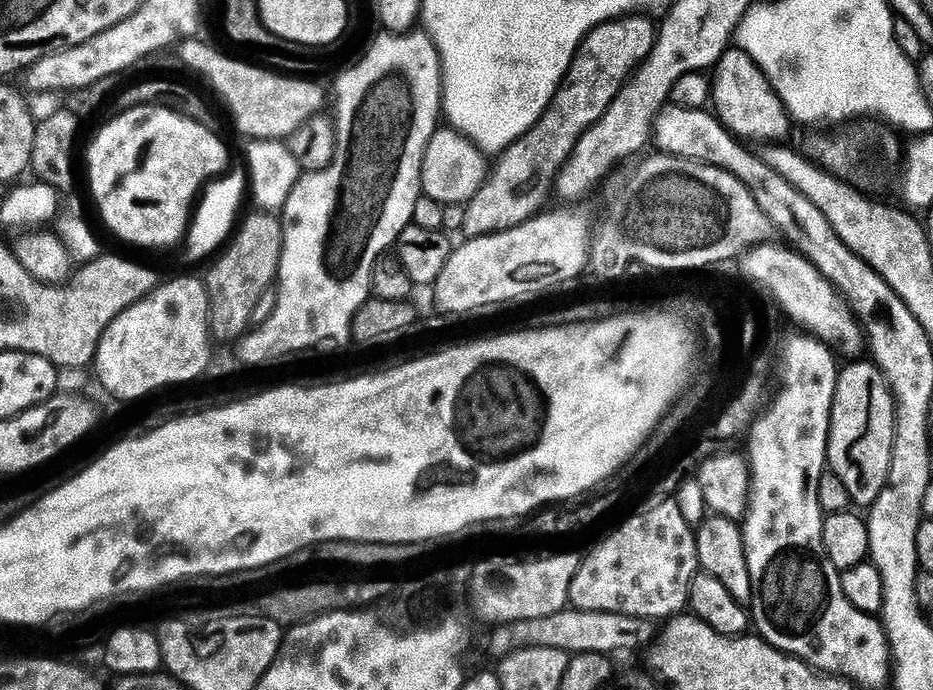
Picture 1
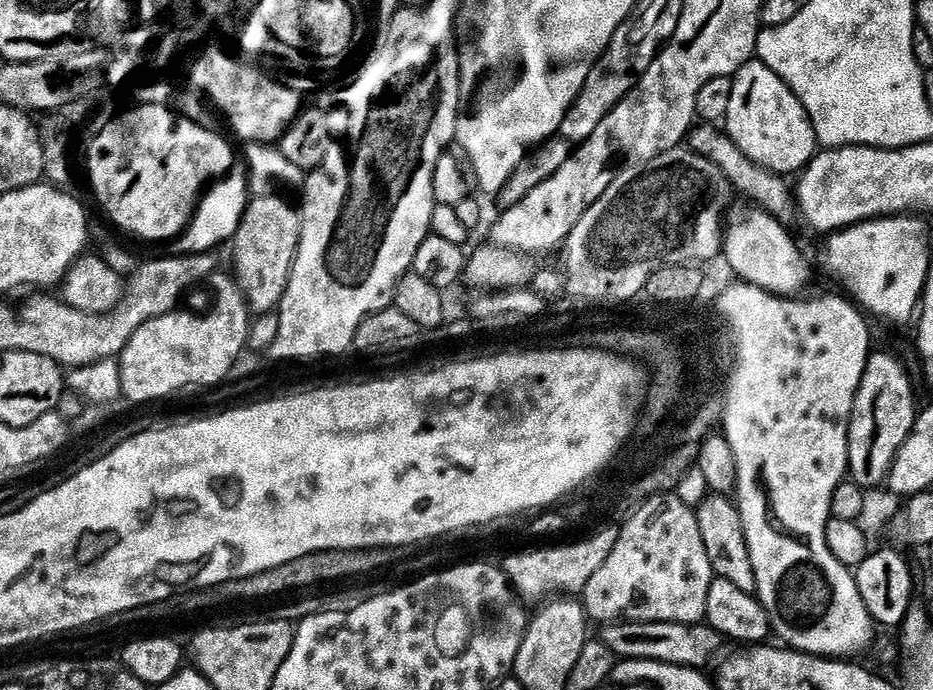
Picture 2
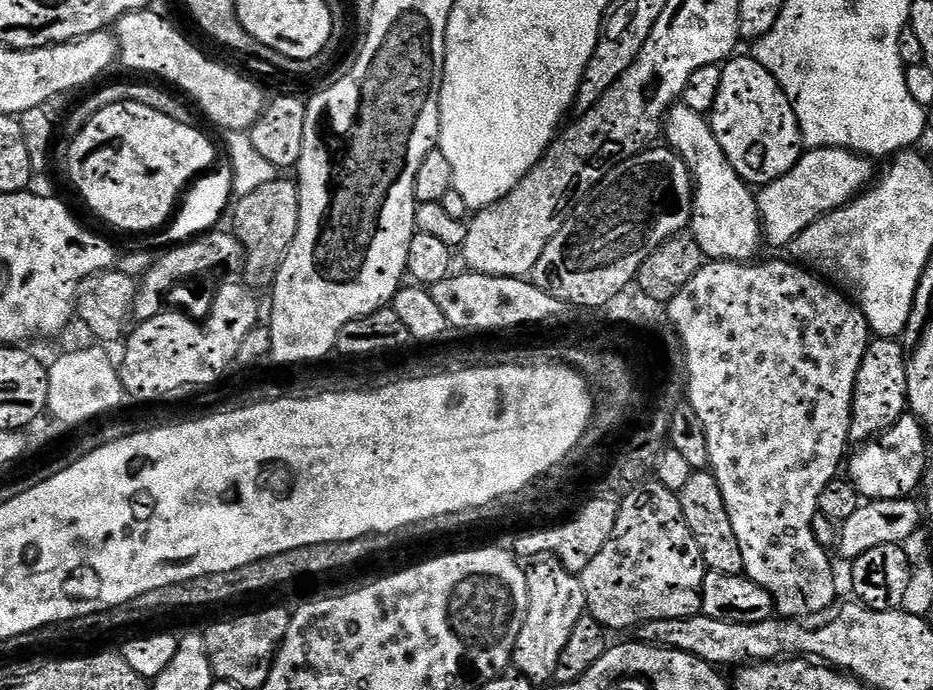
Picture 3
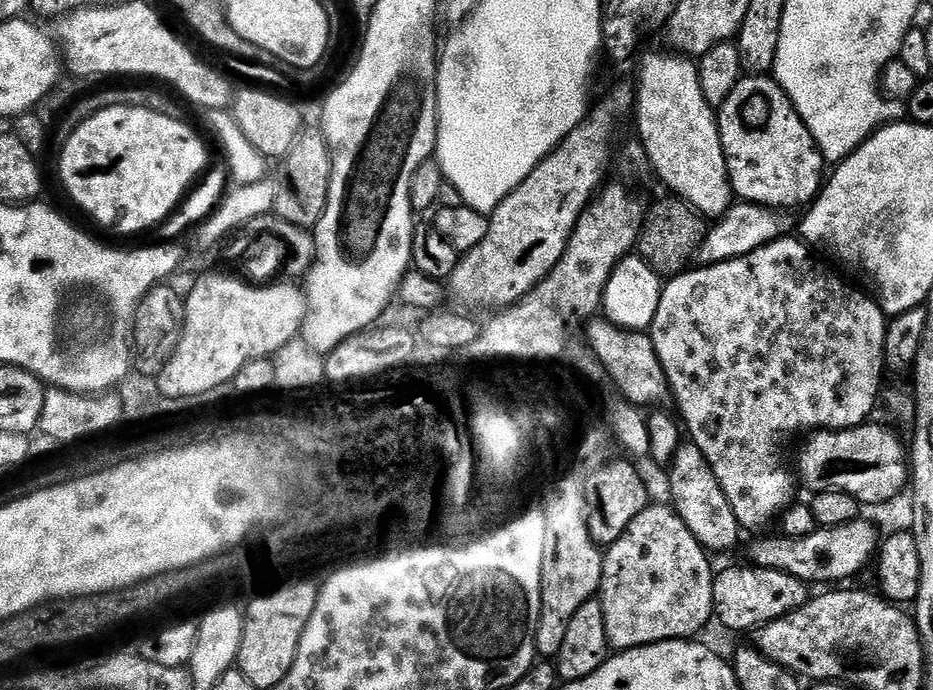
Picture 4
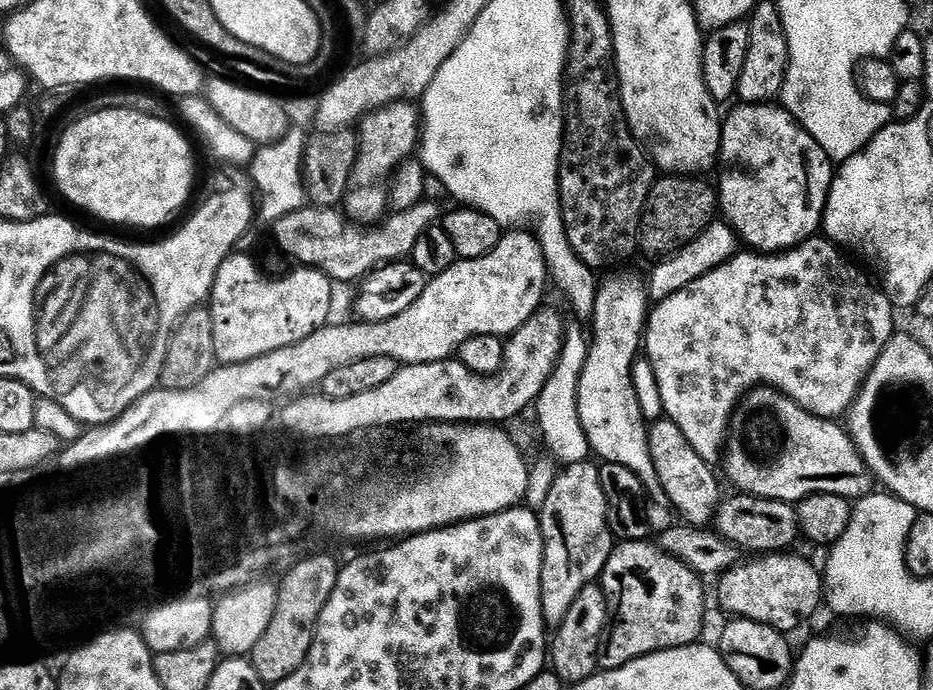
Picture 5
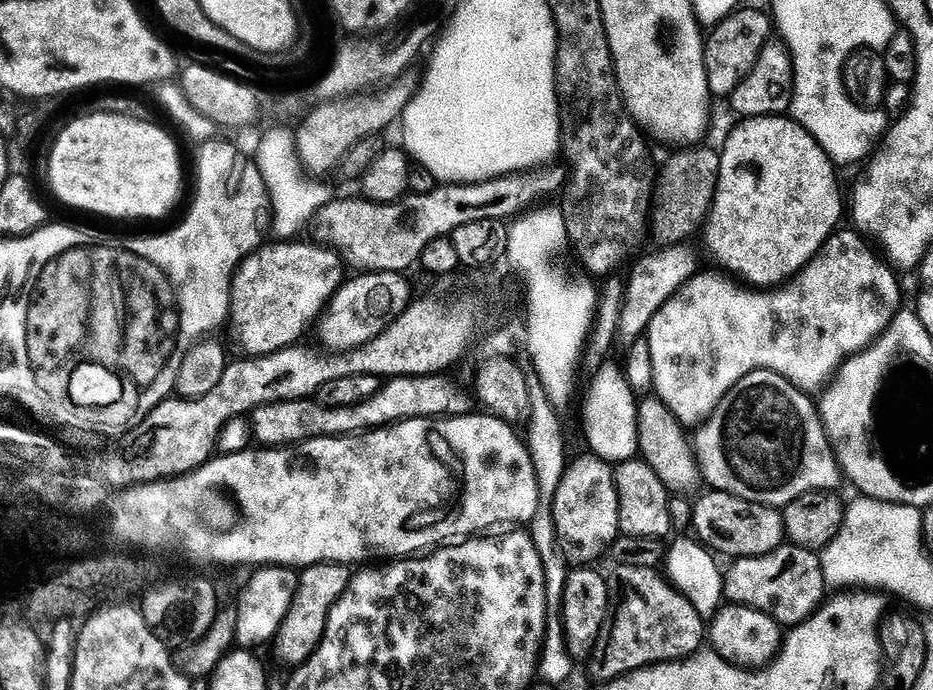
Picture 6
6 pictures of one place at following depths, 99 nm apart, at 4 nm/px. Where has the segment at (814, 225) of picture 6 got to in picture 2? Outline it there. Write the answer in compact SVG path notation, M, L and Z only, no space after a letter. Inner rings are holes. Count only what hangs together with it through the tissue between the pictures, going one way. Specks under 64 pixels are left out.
M745 59L731 73L732 89L729 92L727 89L726 99L723 101L722 131L757 166L777 174L799 173L818 148L808 117L804 114L804 107L784 80L778 78L778 74L761 64L759 59L751 59Z

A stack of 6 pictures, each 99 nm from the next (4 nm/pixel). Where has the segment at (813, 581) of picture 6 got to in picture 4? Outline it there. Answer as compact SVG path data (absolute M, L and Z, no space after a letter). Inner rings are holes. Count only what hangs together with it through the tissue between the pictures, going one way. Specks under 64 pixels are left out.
M745 567L717 571L712 582L712 610L715 619L720 619L726 627L733 628L736 632L751 633L759 629L760 625L769 624L770 621L801 608L810 599L809 585L790 573L778 569Z

